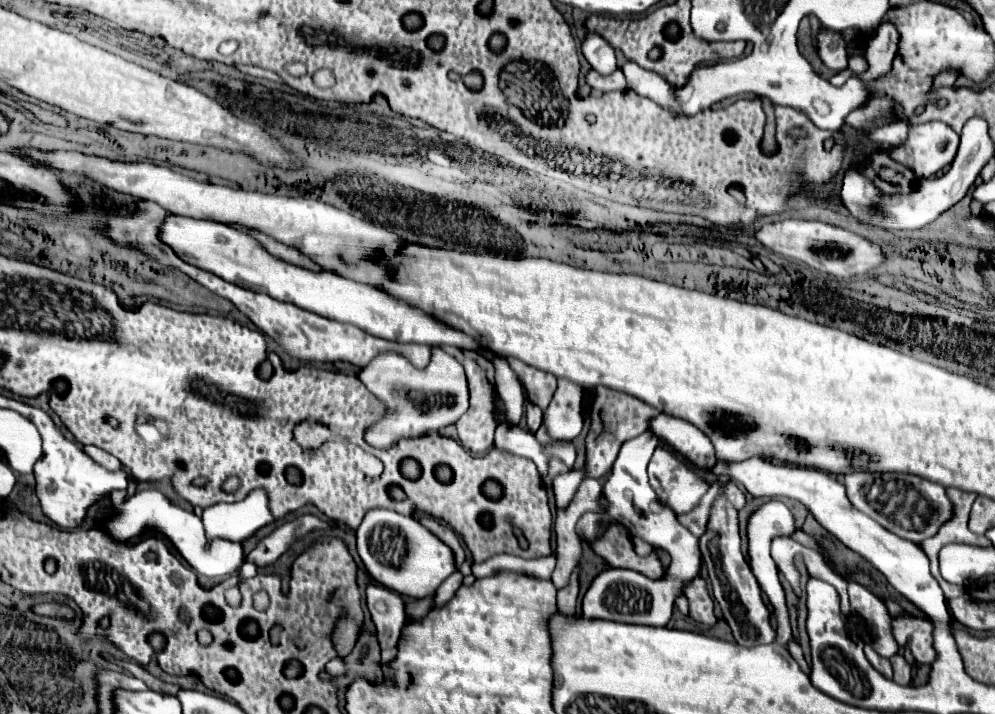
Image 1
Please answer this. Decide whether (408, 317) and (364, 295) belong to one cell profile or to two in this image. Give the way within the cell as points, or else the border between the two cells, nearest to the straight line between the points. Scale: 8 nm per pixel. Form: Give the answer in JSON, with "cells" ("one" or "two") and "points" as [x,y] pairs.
{"cells":"one","points":[[386,310]]}

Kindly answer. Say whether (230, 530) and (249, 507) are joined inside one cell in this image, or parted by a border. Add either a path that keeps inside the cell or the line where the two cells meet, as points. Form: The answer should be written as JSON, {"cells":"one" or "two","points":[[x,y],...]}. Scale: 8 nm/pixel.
{"cells":"one","points":[[239,519]]}

